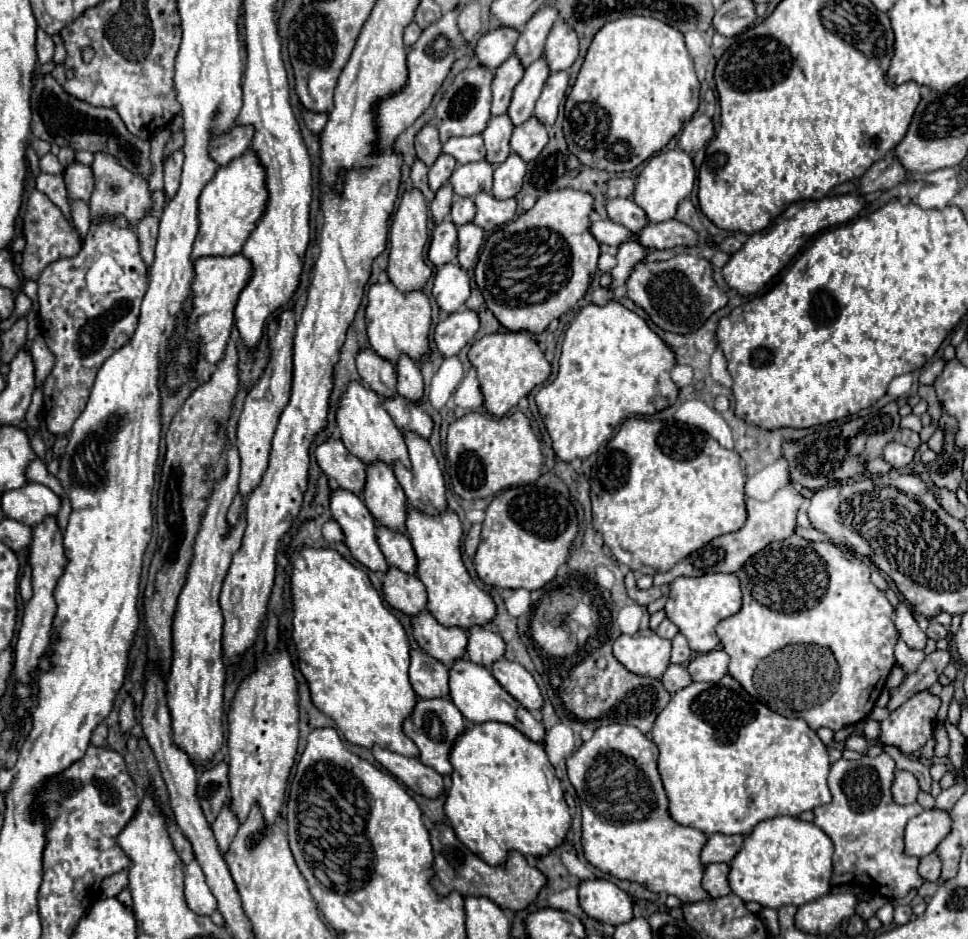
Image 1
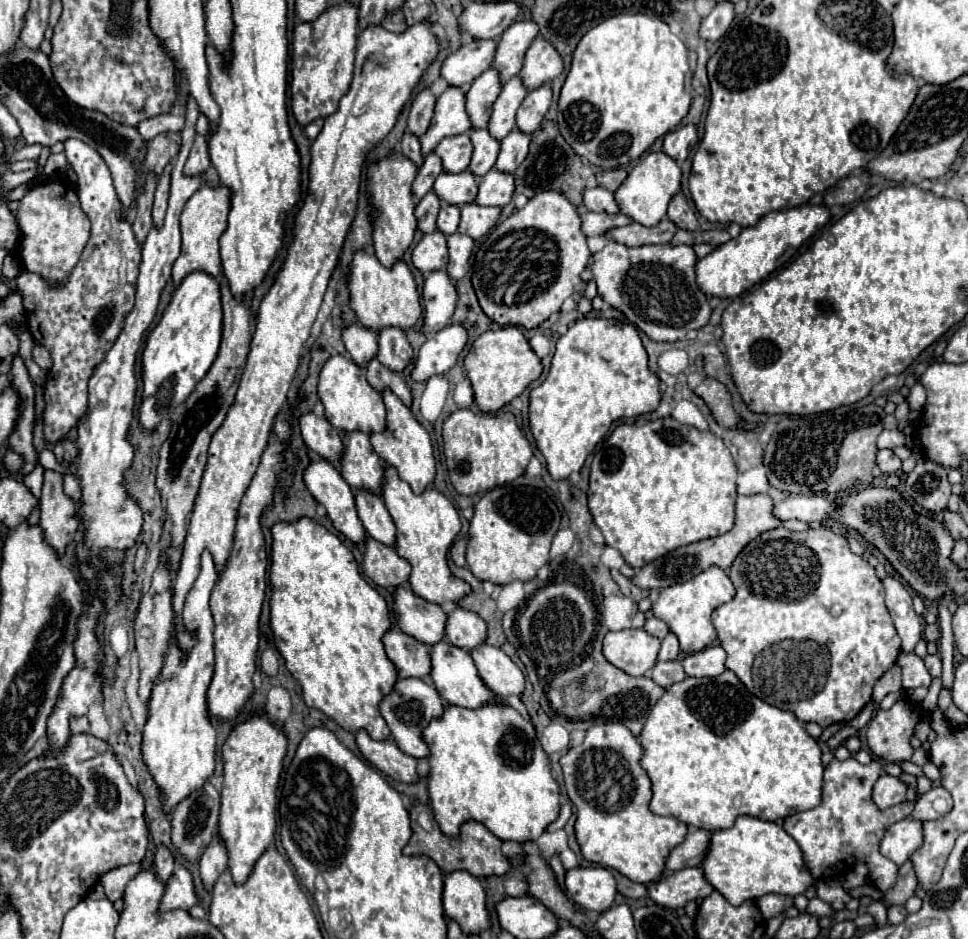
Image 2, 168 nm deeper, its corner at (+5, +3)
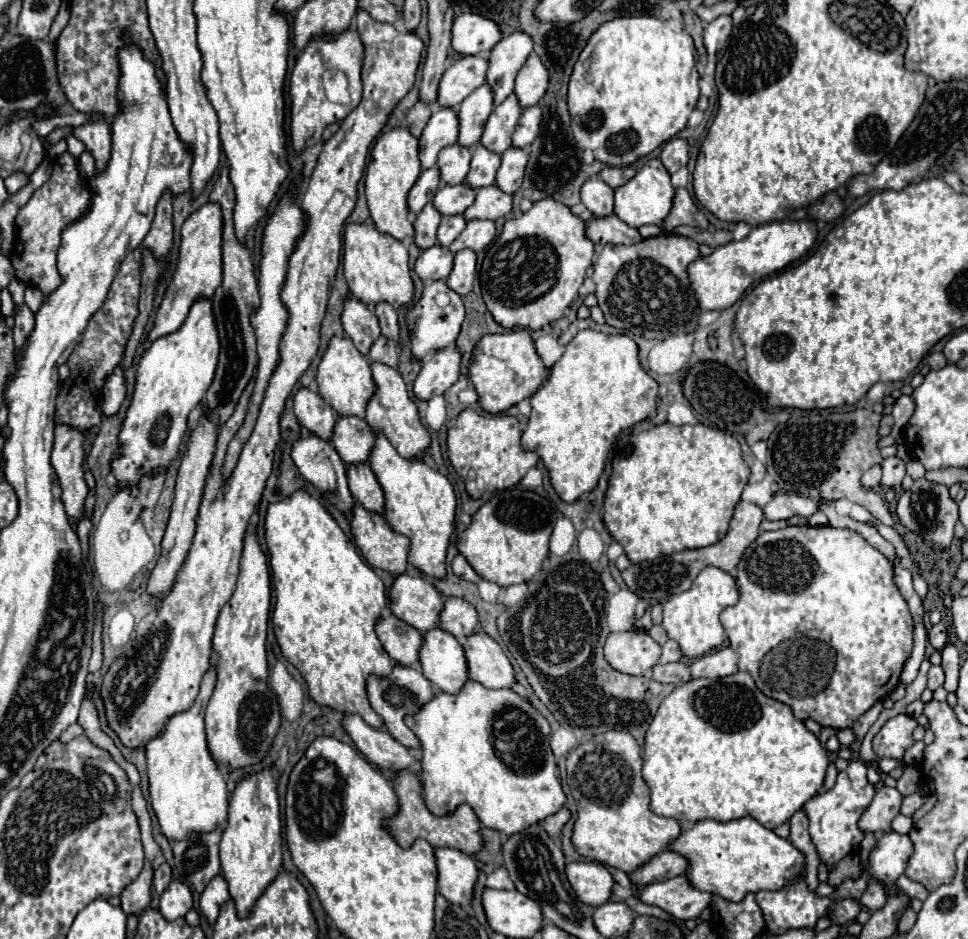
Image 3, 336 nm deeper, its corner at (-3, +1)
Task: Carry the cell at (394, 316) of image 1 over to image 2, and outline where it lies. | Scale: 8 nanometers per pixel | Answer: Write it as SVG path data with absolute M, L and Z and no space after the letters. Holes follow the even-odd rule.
M359 249L353 253L353 261L347 271L347 285L351 295L351 309L357 313L359 323L367 329L379 331L381 327L389 325L409 329L421 317L417 285L403 259L395 261L391 267L385 267L373 253Z

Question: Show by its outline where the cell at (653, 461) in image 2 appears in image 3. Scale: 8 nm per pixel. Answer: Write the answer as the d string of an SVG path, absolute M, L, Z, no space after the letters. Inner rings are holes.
M663 423L619 441L605 493L603 521L611 537L625 549L633 563L651 561L661 555L671 555L685 549L709 547L729 533L733 509L741 499L747 479L749 467L741 457L739 441L731 433L711 429L701 423Z

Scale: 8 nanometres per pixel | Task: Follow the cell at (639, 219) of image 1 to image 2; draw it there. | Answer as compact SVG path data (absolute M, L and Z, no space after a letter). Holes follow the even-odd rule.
M593 187L593 189L585 189L583 191L583 205L589 211L595 213L619 213L619 207L615 203L615 197L611 191L607 191L605 187Z

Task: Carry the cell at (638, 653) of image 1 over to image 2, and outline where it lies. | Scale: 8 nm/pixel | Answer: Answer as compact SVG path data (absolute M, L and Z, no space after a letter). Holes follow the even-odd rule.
M623 629L607 633L603 639L605 659L629 675L647 675L659 653L661 641L645 629Z

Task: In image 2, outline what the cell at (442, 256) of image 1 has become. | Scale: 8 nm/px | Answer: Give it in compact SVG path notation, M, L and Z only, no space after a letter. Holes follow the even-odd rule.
M435 231L423 235L423 239L417 243L417 247L411 253L413 265L423 273L431 271L445 271L447 269L447 241L445 235Z

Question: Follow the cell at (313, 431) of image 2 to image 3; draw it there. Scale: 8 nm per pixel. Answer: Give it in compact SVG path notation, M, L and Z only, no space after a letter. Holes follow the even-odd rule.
M301 389L295 395L295 415L299 423L323 441L331 441L337 423L335 411L311 389Z

